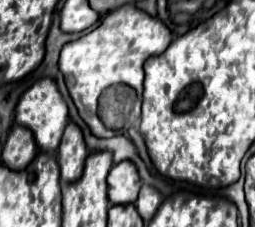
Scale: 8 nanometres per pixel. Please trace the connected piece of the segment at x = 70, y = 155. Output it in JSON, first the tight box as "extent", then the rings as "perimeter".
{"extent":[58,123,88,181],"perimeter":[[[68,123],[58,147],[58,165],[62,181],[76,181],[82,175],[88,149],[82,131],[76,123]]]}

